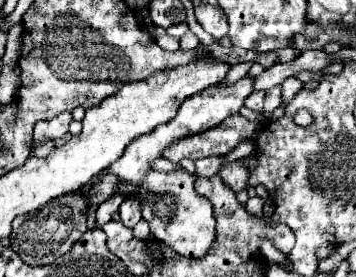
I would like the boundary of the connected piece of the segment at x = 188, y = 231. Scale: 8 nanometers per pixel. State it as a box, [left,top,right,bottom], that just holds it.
[84,171,216,259]

